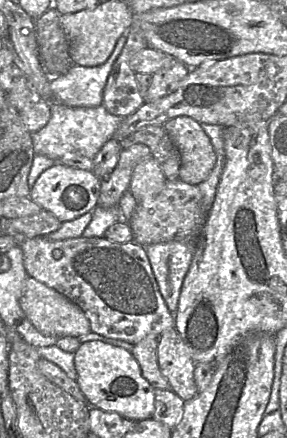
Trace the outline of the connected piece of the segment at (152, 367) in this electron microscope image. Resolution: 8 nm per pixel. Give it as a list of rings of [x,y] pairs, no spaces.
[[[148,335],[134,344],[132,354],[140,365],[142,375],[154,389],[171,389],[169,382],[162,375],[158,365],[157,349],[158,336]]]

